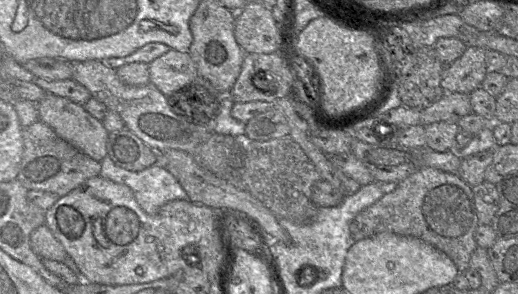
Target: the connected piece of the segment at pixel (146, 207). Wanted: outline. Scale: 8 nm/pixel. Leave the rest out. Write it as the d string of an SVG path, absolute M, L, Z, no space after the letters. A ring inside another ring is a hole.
M108 155L100 163L100 176L130 187L139 206L148 214L157 213L167 202L173 200L189 200L187 193L181 187L178 180L159 164L155 164L142 171L129 171L116 165Z

